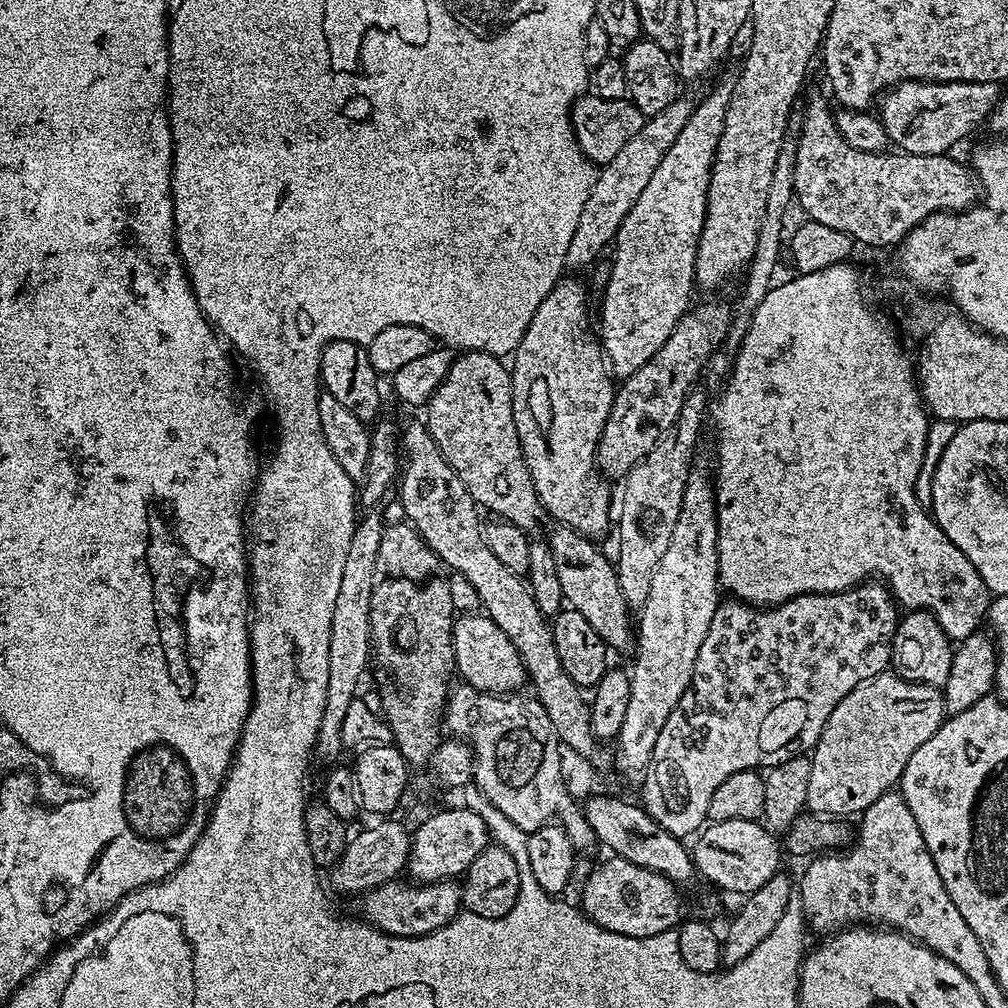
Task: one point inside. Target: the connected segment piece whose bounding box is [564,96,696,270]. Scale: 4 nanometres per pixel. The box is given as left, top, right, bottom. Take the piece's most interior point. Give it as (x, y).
(619, 183)

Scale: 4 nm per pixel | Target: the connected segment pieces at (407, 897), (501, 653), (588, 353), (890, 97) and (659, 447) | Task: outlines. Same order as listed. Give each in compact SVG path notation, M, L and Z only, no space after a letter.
M391 882L363 893L363 919L388 936L425 936L446 926L461 911L461 889L452 882Z
M460 614L452 621L452 659L459 679L485 694L515 693L526 680L520 655L489 616L472 615L476 614Z
M561 278L556 285L542 298L538 310L534 310L534 318L530 326L526 326L526 334L522 334L522 342L516 347L514 355L510 360L510 371L512 373L512 413L514 414L514 426L516 434L520 439L520 450L524 455L524 462L528 468L528 474L532 479L532 489L536 492L537 499L553 521L566 524L582 536L597 538L608 528L608 488L599 475L594 474L596 467L596 443L602 438L602 430L606 426L606 418L610 418L612 403L616 397L617 385L610 375L609 365L602 351L602 345L595 335L588 333L588 296L584 293L584 288L576 280Z
M903 80L900 84L895 84L893 88L887 89L883 93L882 99L879 101L880 112L878 111L878 119L881 124L883 124L886 134L888 135L889 141L894 145L897 144L899 151L901 153L910 156L943 156L945 154L951 153L952 147L955 144L960 144L972 131L975 130L979 124L983 125L987 121L988 117L991 116L992 112L996 108L996 103L999 102L1002 89L1001 85L995 80L990 82L929 82L926 80Z
M699 390L689 392L676 420L674 431L663 436L623 477L624 501L620 504L620 553L614 556L618 586L629 609L643 608L650 594L650 582L666 546L670 546L670 534L674 534L674 522L678 522L678 510L682 506L684 487L693 467L692 451L700 434L700 422L706 414L704 396Z

